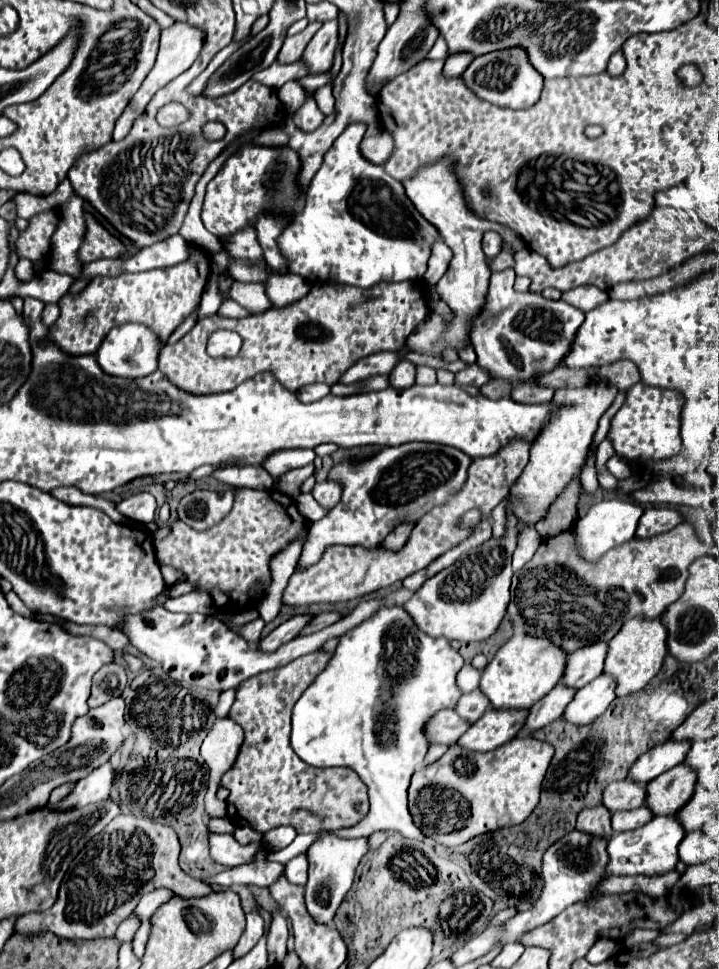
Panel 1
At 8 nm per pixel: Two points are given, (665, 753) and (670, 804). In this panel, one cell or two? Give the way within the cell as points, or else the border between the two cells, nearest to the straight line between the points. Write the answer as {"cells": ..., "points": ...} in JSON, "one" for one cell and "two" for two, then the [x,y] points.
{"cells":"two","points":[[646,787],[652,780],[661,776],[664,772],[668,772],[674,766],[684,763]]}

